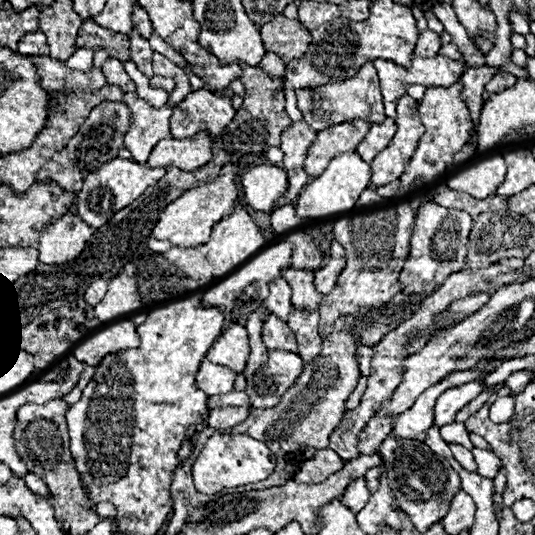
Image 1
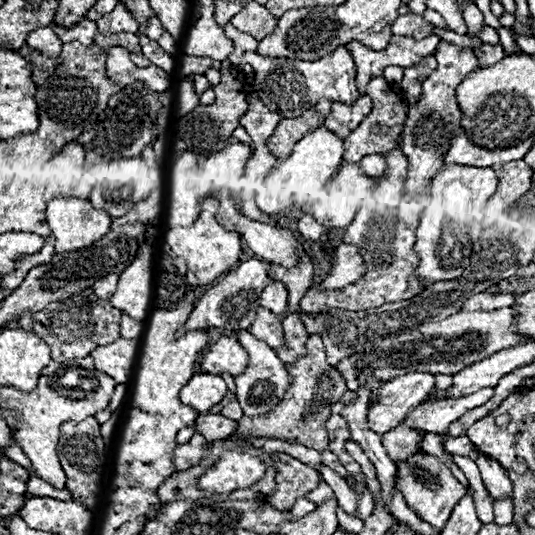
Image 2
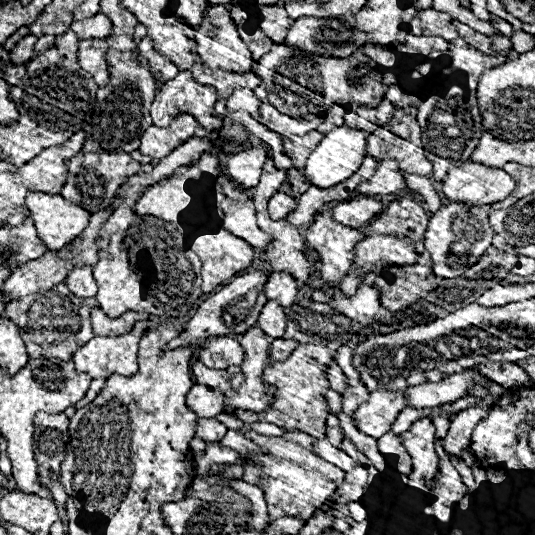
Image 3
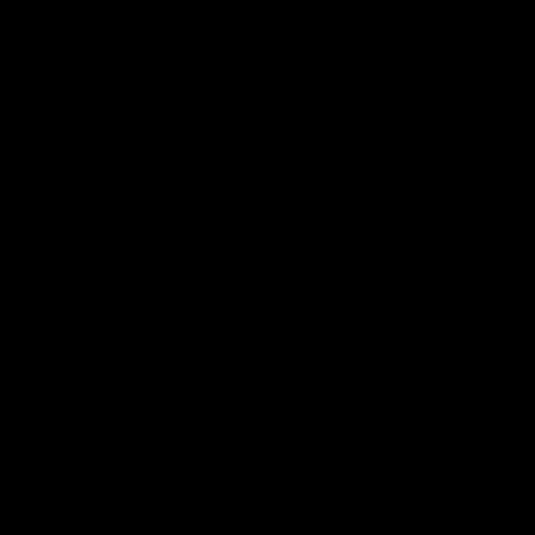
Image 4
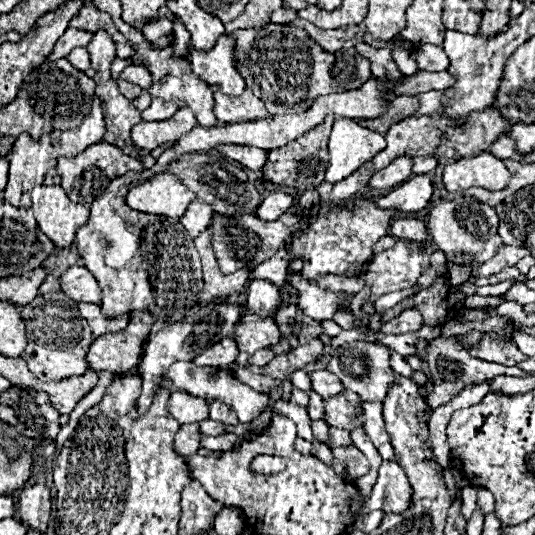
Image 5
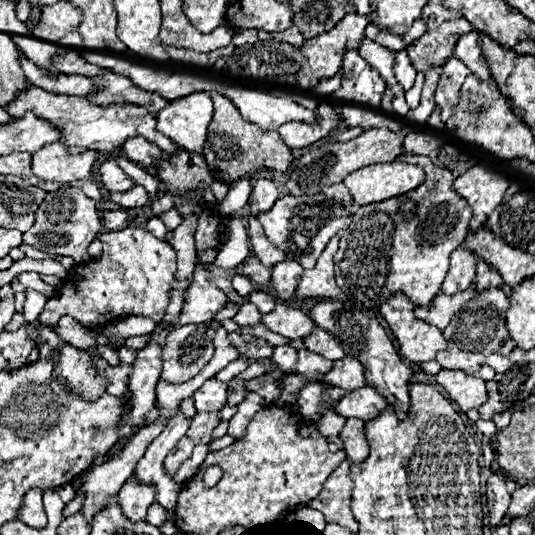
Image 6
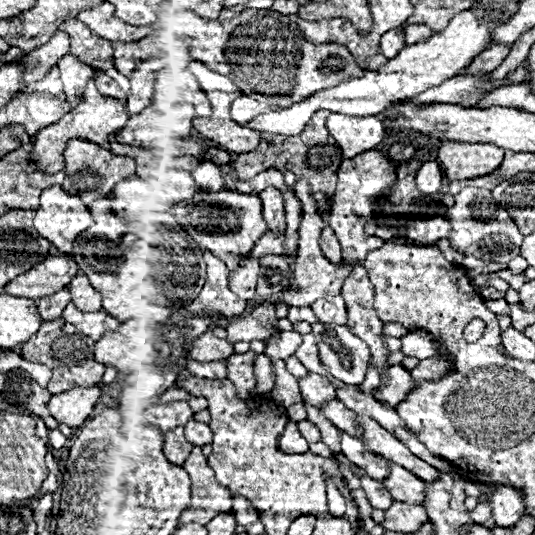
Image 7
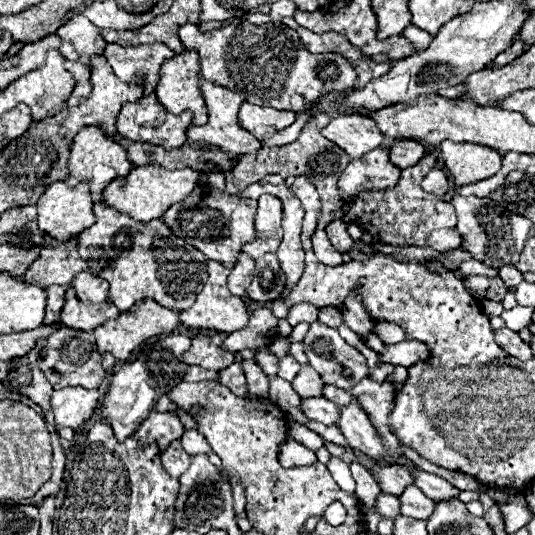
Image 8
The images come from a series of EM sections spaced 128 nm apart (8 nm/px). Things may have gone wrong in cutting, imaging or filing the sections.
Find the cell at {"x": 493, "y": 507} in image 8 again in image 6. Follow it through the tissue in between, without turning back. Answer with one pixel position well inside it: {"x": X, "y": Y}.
{"x": 76, "y": 505}

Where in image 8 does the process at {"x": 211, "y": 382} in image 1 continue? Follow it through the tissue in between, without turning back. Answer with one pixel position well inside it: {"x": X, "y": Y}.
{"x": 164, "y": 428}

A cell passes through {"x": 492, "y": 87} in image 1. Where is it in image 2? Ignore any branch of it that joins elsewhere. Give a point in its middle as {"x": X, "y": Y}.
{"x": 489, "y": 54}

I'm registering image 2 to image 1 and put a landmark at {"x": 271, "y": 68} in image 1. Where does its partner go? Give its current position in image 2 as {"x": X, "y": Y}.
{"x": 244, "y": 52}

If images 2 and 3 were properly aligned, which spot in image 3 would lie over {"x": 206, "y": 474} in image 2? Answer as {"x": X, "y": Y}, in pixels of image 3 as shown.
{"x": 215, "y": 476}

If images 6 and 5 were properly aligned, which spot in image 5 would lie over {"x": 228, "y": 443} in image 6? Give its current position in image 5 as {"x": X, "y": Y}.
{"x": 308, "y": 449}

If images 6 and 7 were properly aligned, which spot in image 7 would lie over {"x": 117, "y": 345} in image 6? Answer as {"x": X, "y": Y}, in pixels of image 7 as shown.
{"x": 422, "y": 351}

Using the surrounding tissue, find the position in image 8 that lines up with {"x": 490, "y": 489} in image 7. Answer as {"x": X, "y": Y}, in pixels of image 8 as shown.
{"x": 489, "y": 495}

